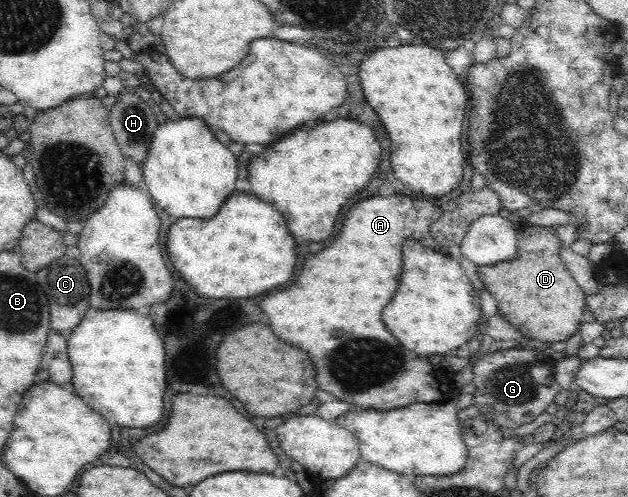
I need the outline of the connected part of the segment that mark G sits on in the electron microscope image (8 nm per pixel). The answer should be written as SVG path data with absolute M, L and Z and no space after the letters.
M522 347L480 356L472 367L476 389L473 405L499 427L514 429L531 423L546 412L562 389L553 377L554 364L545 353Z

